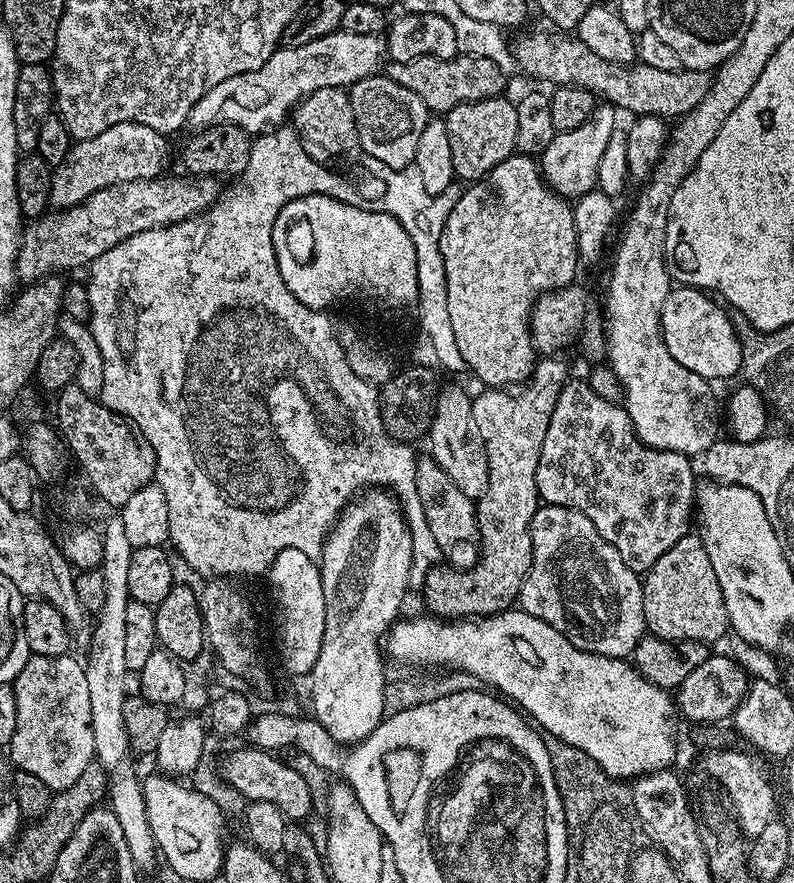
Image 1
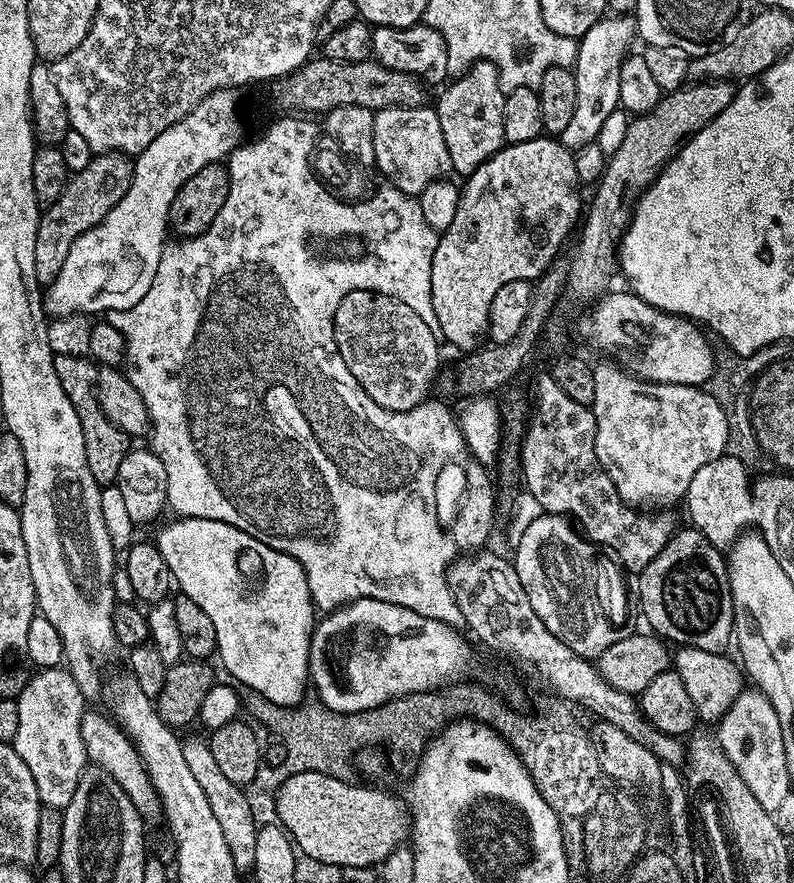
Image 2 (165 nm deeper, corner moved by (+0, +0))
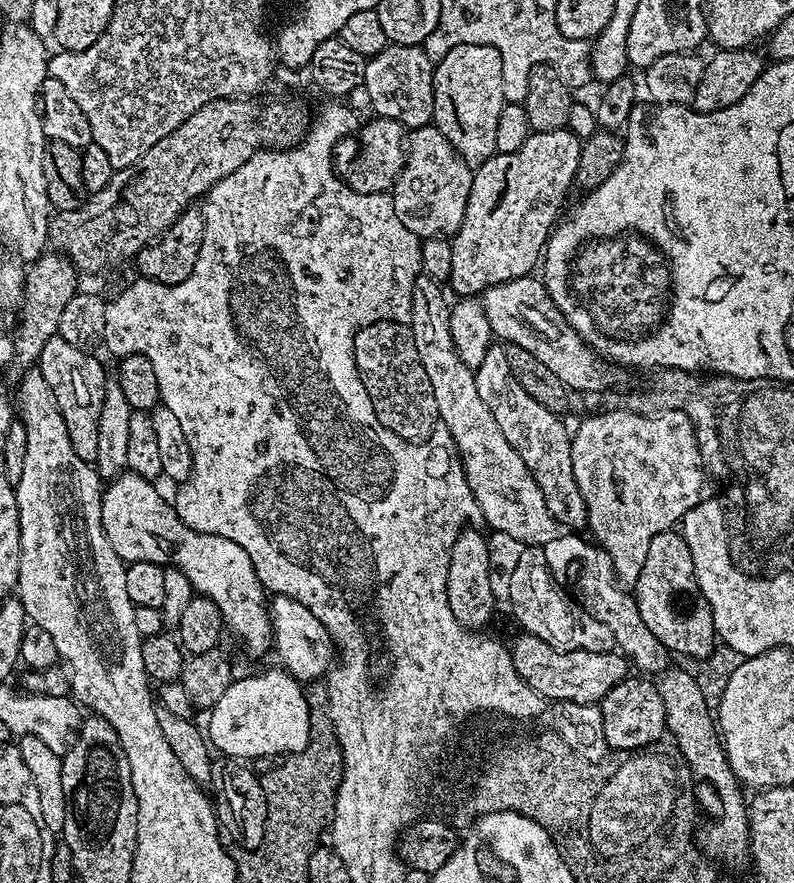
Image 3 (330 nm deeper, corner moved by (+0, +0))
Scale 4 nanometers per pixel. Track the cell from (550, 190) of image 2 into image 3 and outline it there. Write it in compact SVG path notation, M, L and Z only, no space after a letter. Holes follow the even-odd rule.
M567 128L533 132L526 138L522 150L491 156L481 168L473 171L466 214L462 218L459 230L450 240L453 258L449 281L450 287L457 292L457 297L472 298L488 288L493 288L495 284L522 278L533 271L532 267L535 264L537 267L541 263L548 236L561 215L560 207L563 206L568 191L573 191L581 143L581 140Z

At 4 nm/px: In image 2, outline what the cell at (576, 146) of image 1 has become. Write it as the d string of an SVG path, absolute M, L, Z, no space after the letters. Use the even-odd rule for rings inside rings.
M612 14L590 26L590 30L579 37L574 65L574 86L578 86L578 98L574 101L574 115L570 117L570 126L566 126L566 130L562 130L558 138L567 148L575 150L596 143L606 118L620 108L618 78L622 62L631 49L628 47L637 36L635 15Z

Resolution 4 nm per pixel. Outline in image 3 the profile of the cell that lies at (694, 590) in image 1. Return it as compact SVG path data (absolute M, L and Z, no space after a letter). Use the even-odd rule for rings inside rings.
M679 531L663 532L650 542L646 562L642 562L640 577L634 585L634 595L642 620L669 653L693 656L697 662L704 662L717 651L718 633L712 621L712 608L700 591L690 546Z

